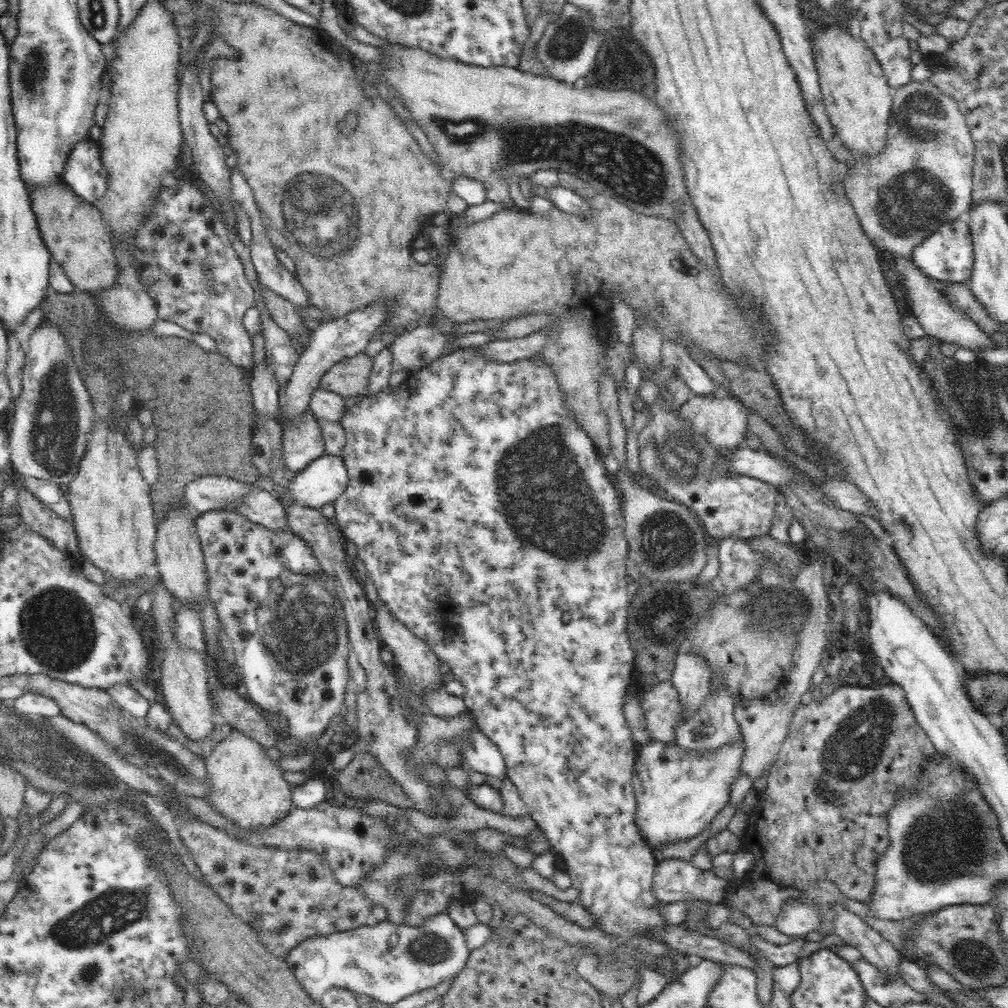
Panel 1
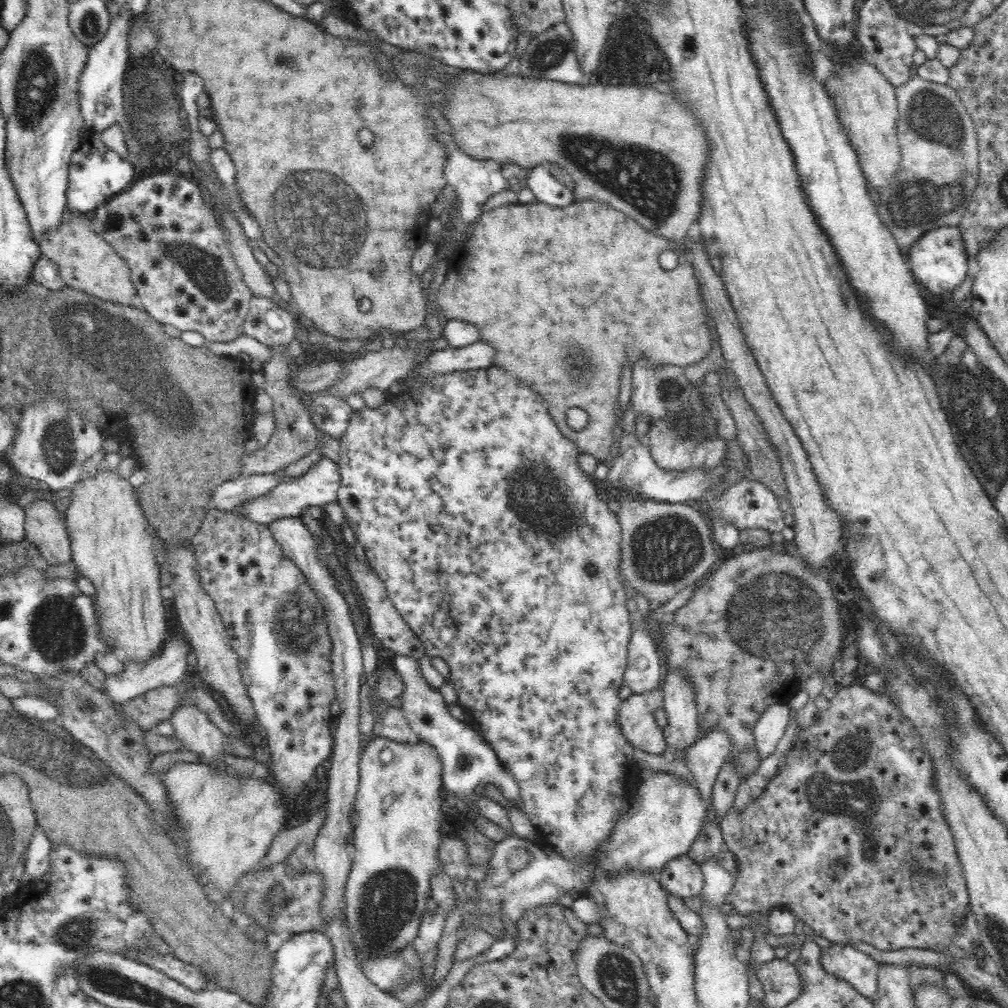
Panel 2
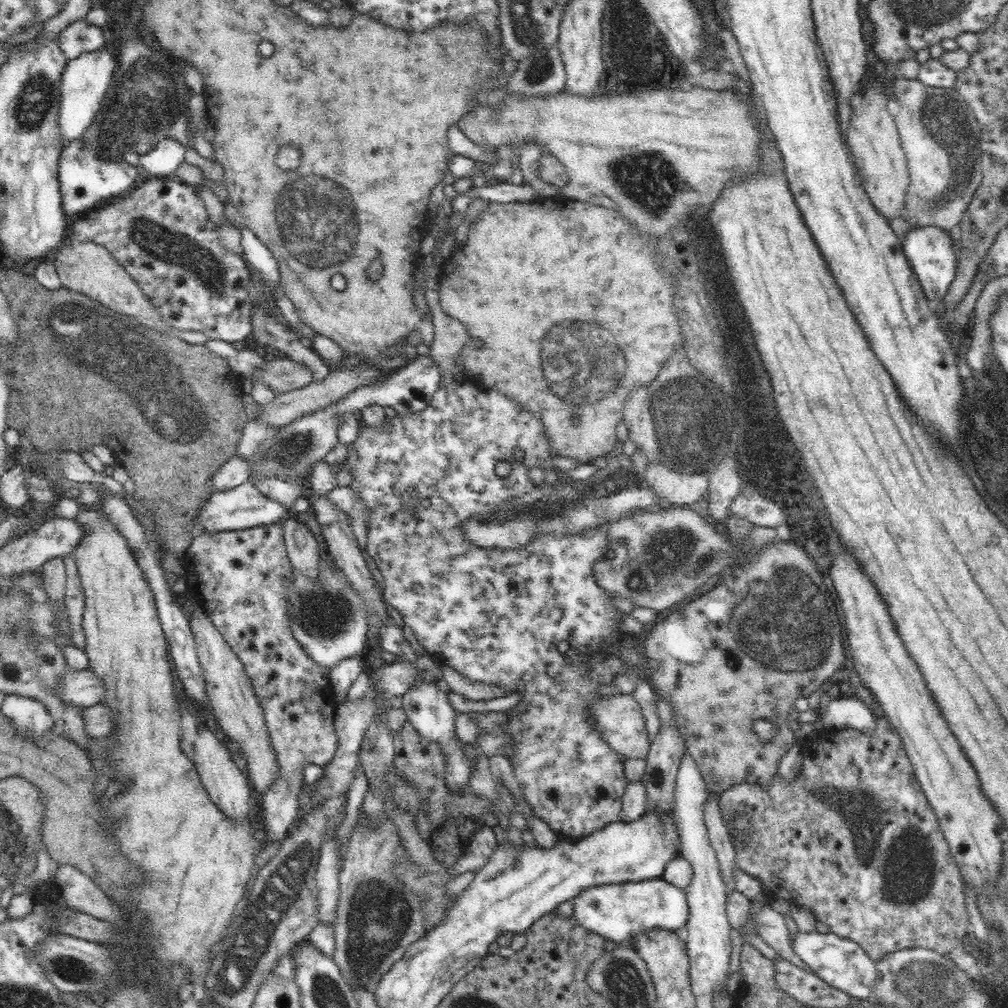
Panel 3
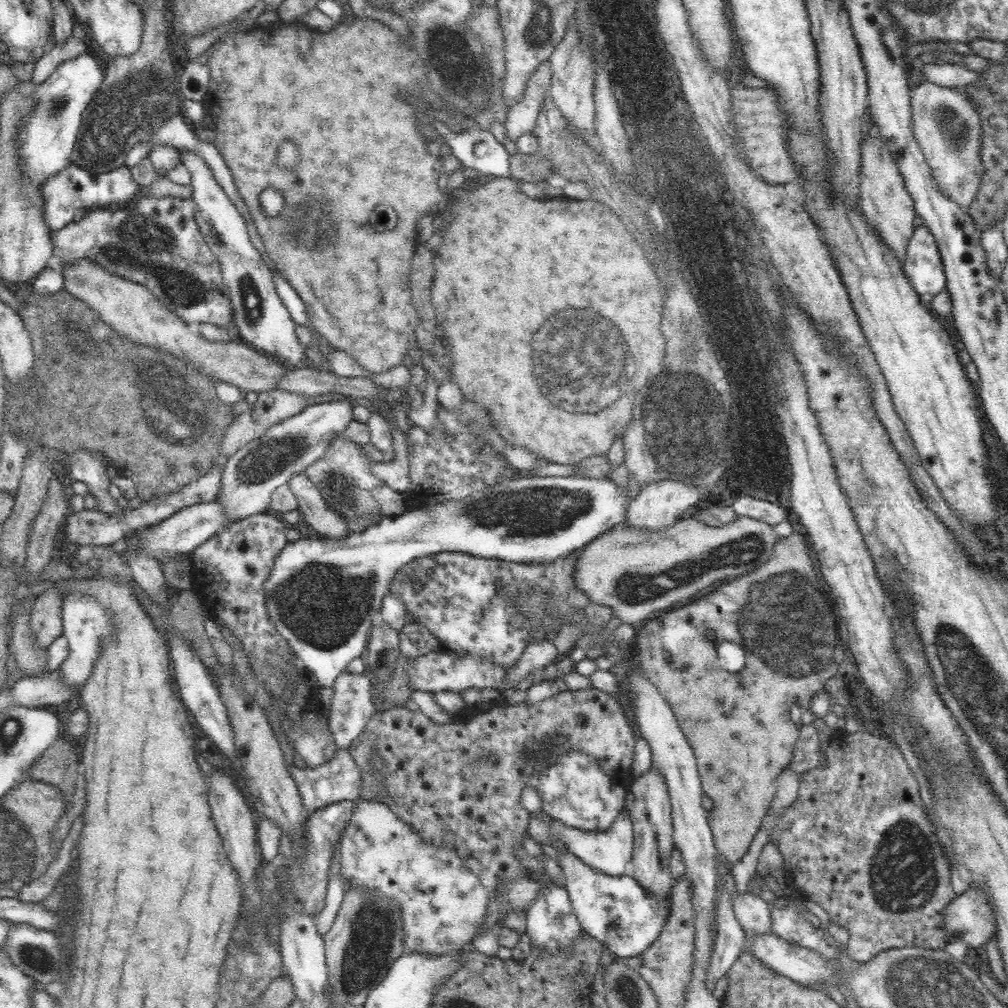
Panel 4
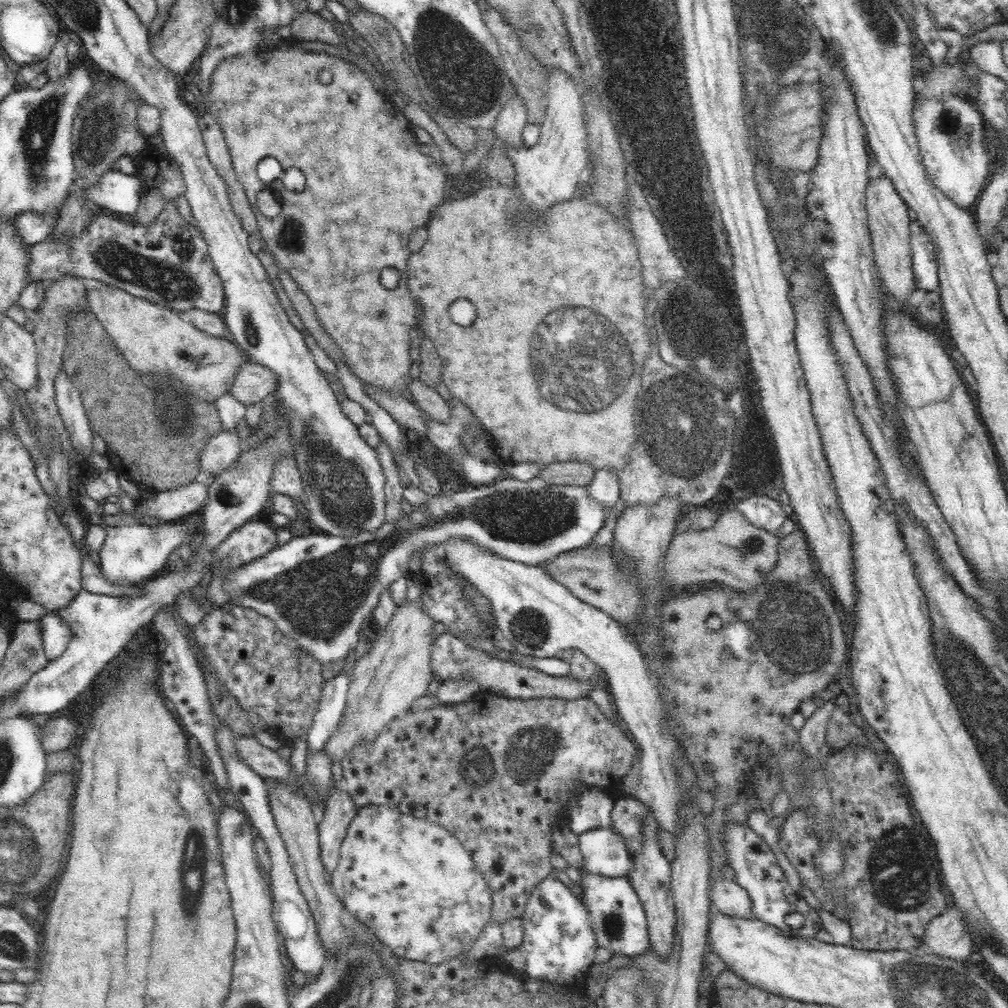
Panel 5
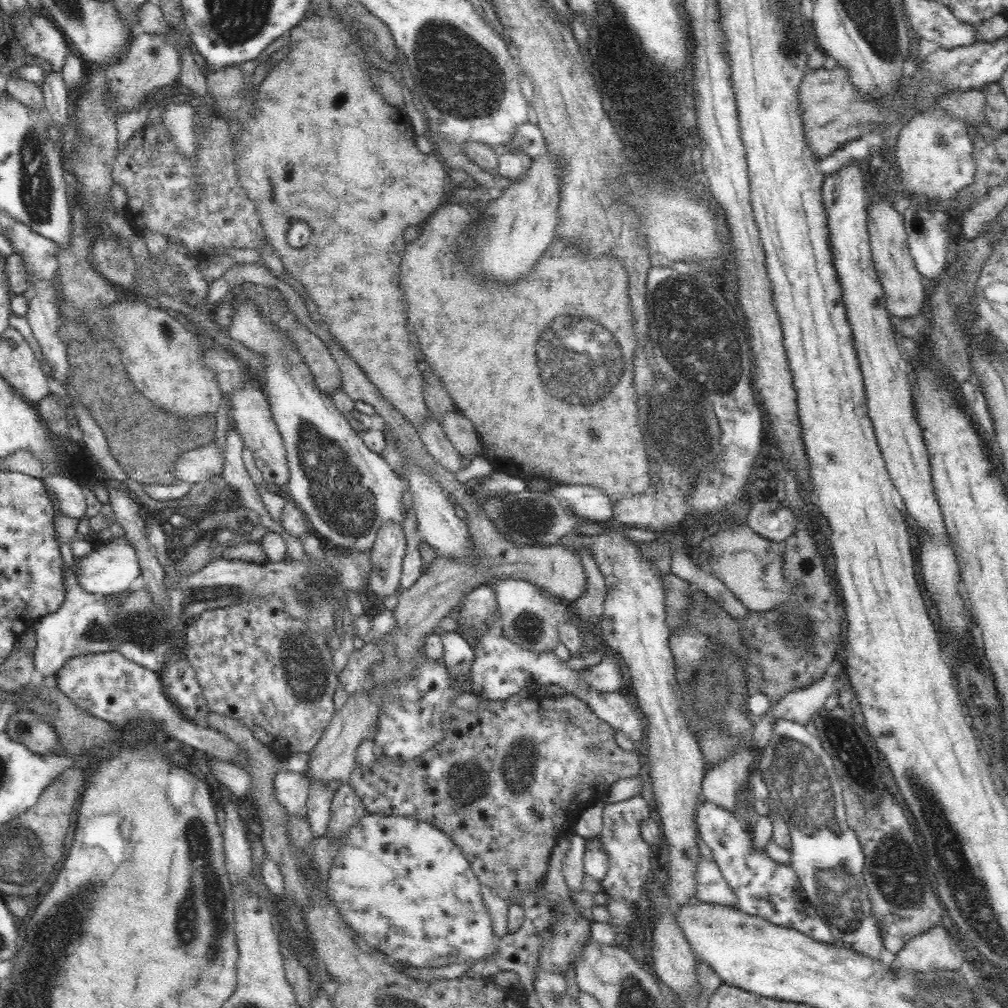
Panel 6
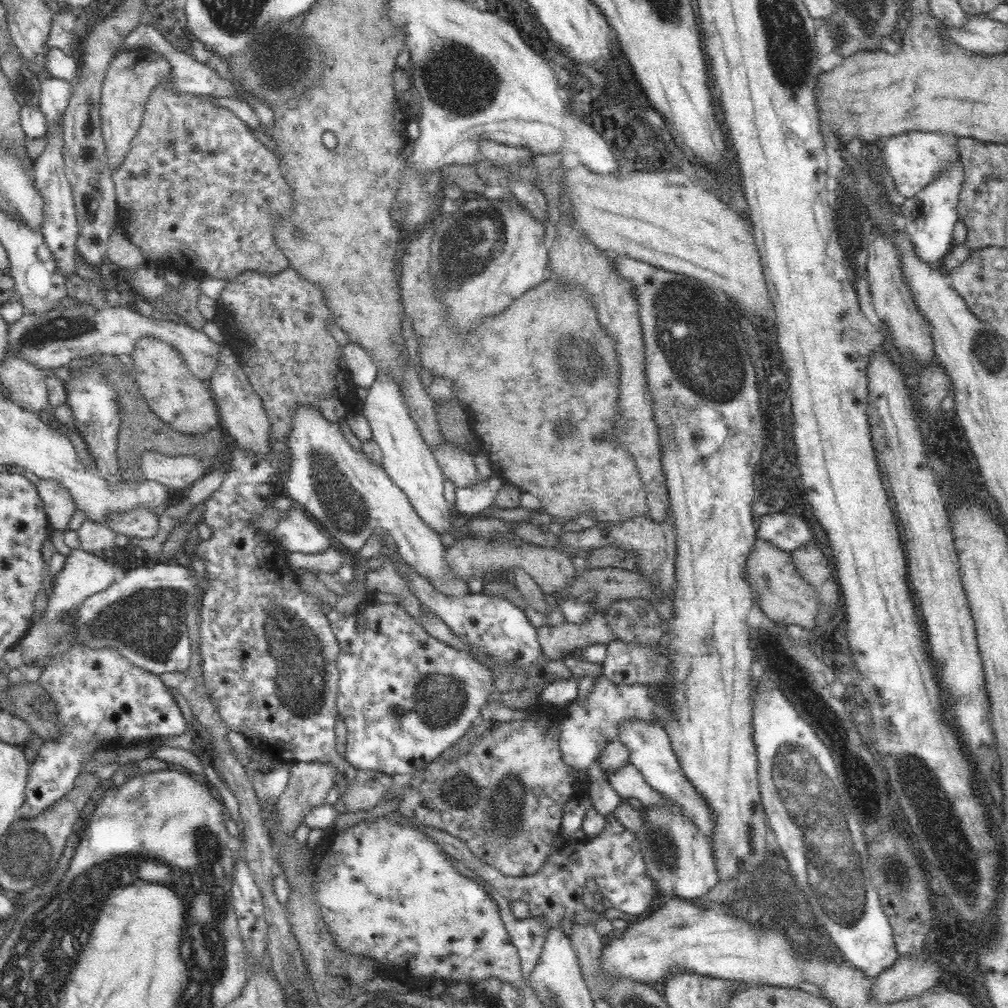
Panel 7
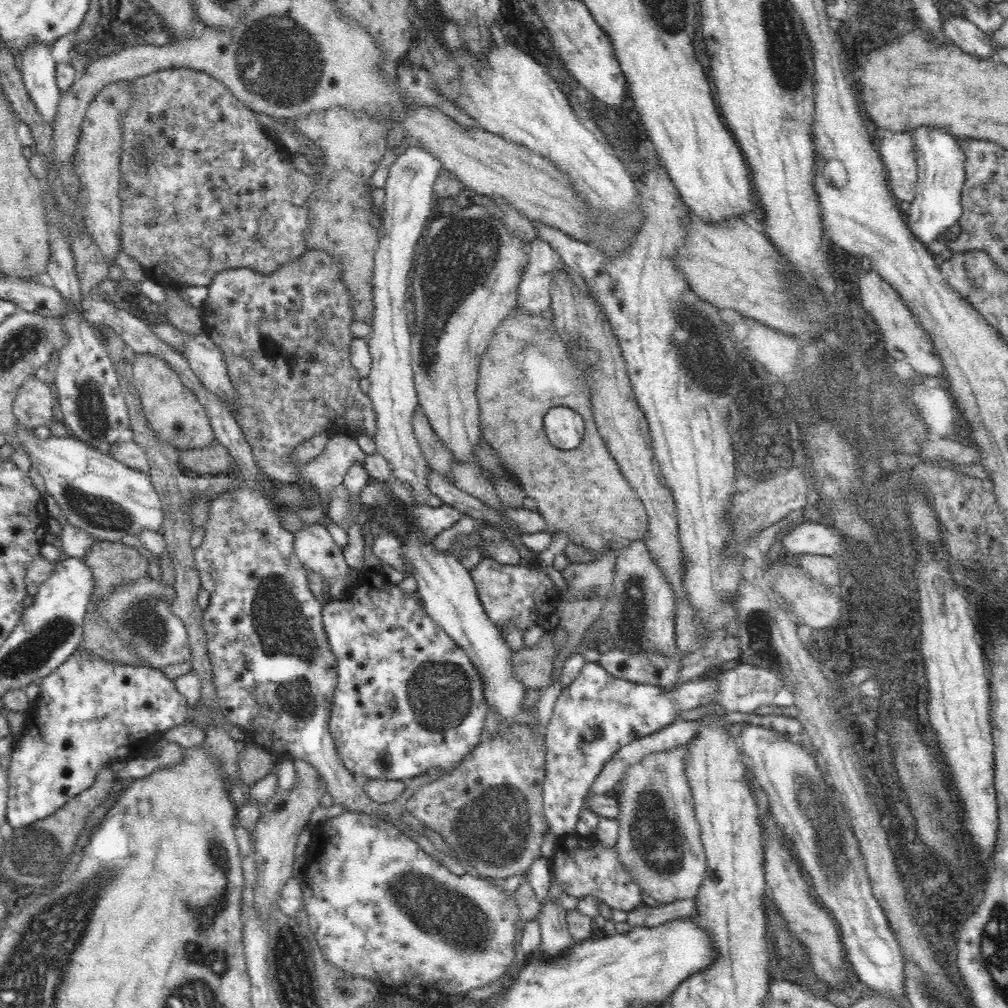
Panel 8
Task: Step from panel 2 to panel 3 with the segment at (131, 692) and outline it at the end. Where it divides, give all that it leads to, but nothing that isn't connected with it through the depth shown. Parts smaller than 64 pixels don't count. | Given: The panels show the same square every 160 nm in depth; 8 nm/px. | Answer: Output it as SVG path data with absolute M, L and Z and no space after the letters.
M69 669L59 680L57 690L62 700L85 709L103 702L106 685L91 669L80 672Z

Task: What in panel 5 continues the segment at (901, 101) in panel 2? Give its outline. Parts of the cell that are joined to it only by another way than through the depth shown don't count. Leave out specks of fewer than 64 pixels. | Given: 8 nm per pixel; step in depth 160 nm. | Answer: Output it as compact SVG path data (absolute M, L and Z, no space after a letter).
M917 93L913 112L918 149L928 178L954 204L968 207L984 190L993 161L985 144L987 127L976 103L966 95L938 100Z

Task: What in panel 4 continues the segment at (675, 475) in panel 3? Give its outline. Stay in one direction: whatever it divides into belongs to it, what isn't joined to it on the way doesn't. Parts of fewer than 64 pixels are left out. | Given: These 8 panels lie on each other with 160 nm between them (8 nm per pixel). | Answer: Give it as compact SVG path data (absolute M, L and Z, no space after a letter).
M662 479L662 482L648 482L641 485L640 493L627 506L625 522L634 528L662 532L674 526L678 520L693 512L702 504L702 494L697 486L677 479Z

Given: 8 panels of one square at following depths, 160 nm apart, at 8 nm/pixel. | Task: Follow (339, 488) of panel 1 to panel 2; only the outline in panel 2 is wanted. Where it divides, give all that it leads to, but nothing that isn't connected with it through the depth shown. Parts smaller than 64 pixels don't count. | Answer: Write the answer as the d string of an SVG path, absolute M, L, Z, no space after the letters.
M323 456L305 475L289 482L280 480L270 492L261 494L258 498L248 499L235 510L235 513L249 518L252 522L265 525L278 518L298 517L304 508L308 510L311 506L324 507L328 502L337 502L336 496L340 485L341 474L338 464L331 458Z

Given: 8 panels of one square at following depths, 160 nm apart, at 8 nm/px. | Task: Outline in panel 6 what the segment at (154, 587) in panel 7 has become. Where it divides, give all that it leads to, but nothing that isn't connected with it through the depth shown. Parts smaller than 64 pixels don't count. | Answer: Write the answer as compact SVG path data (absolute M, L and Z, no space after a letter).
M46 486L46 490L48 490L48 494L50 494L50 498L52 498L52 504L54 504L55 508L55 517L53 520L53 525L55 528L55 533L57 536L57 541L59 542L60 548L62 548L62 558L63 558L63 567L65 568L65 575L64 575L64 586L66 587L66 599L64 599L64 604L60 606L60 610L56 610L54 614L48 614L46 617L39 618L39 620L34 624L34 628L36 630L36 647L33 652L34 654L34 665L36 665L36 671L42 673L42 675L48 679L49 677L53 677L58 673L58 670L62 669L62 666L65 666L66 662L70 660L70 658L74 658L74 656L82 656L83 654L88 653L100 653L100 652L106 652L106 651L118 651L120 654L122 654L126 659L136 662L136 664L154 672L161 672L165 668L166 662L169 660L168 656L170 656L170 652L176 648L176 646L184 646L185 644L185 626L187 624L190 624L190 622L198 619L200 617L200 614L205 611L211 611L216 610L218 608L226 607L230 604L240 604L240 602L248 602L250 598L254 598L256 596L257 598L280 598L284 602L285 612L287 614L290 614L293 618L298 618L299 620L304 620L305 622L308 622L308 625L310 626L310 629L313 632L318 632L325 640L329 641L332 636L330 632L334 630L336 627L337 621L335 621L335 617L341 617L343 615L343 609L344 607L348 607L348 590L353 590L354 593L360 594L362 590L368 590L367 586L369 585L369 570L370 570L370 561L369 561L369 550L357 550L357 548L345 548L345 551L337 551L336 547L332 548L330 550L326 550L326 560L319 562L314 561L314 559L310 559L307 555L305 555L305 562L300 561L294 561L290 557L284 556L282 560L278 560L278 562L272 562L271 560L267 560L264 563L255 563L255 562L247 562L240 559L232 559L232 560L226 560L223 558L216 558L215 560L212 560L208 563L206 563L202 568L199 568L198 570L195 570L193 573L186 573L185 575L182 575L181 577L178 577L176 579L176 565L175 561L172 561L169 557L169 551L164 547L164 541L166 540L166 535L164 535L164 531L162 527L159 524L158 517L154 513L150 512L143 512L143 518L144 518L144 525L146 525L146 533L148 533L148 540L155 545L155 549L157 552L157 559L159 560L159 563L162 565L162 568L165 572L165 585L168 592L168 605L170 605L170 612L168 612L168 616L163 616L161 613L161 610L159 610L159 605L154 603L154 599L152 599L152 596L146 591L145 588L141 588L139 590L130 590L124 591L124 594L120 595L94 595L92 593L86 592L77 581L77 578L74 575L74 570L70 566L73 562L74 555L72 554L72 549L70 548L70 542L79 539L80 536L78 534L78 531L76 531L78 523L80 519L78 518L70 518L69 516L66 516L65 514L62 514L62 512L59 511L59 508L57 508L57 498L53 496L53 492L49 490Z

